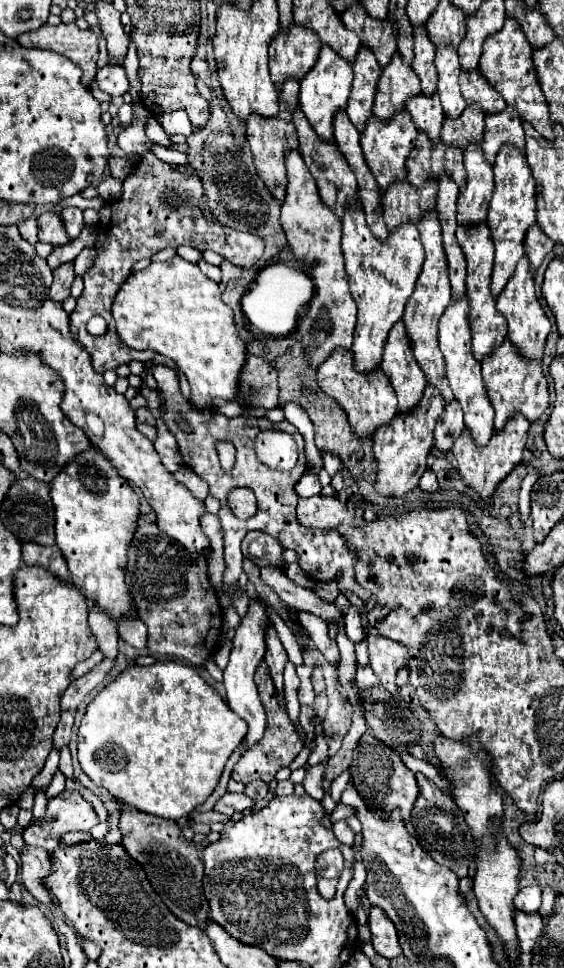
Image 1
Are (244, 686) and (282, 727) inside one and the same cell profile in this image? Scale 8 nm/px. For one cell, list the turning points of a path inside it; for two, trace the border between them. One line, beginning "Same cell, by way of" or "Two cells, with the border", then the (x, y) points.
Two cells, with the border (247, 750), (251, 749), (256, 743), (259, 743), (266, 732), (266, 710), (264, 705), (262, 705), (262, 700), (254, 681), (256, 669), (263, 660)

